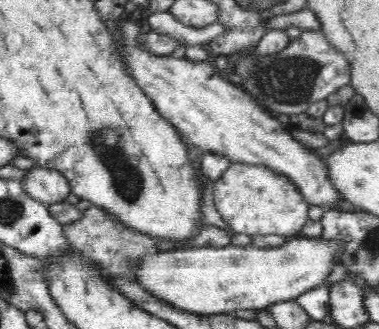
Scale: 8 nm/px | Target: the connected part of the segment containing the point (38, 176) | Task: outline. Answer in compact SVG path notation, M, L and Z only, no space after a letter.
M36 167L26 171L22 178L24 191L30 197L45 203L46 205L66 201L70 194L70 185L64 173L46 167Z

